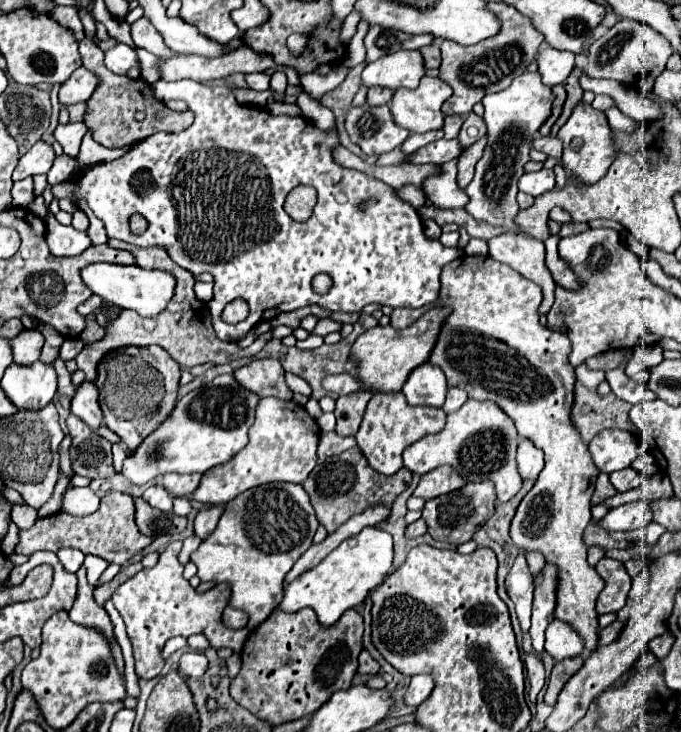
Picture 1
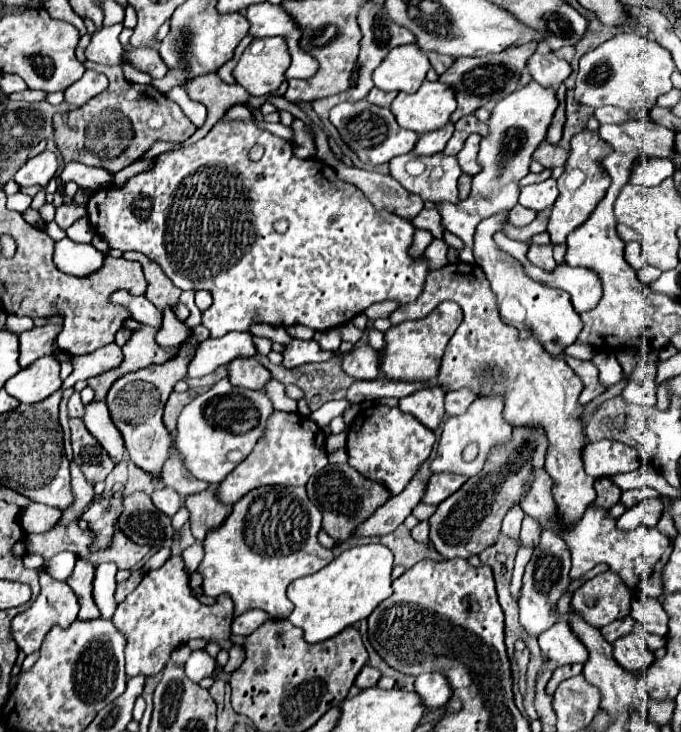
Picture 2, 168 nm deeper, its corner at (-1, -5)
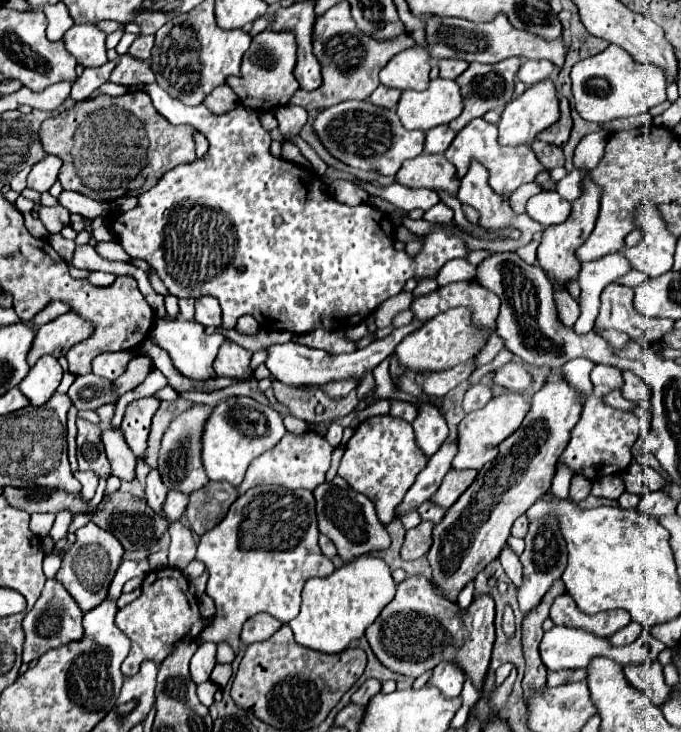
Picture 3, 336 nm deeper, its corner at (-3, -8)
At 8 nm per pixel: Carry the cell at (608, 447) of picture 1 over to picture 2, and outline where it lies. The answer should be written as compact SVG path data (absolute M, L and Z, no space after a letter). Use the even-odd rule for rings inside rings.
M599 440L585 446L583 462L589 476L603 478L637 470L641 466L641 456L637 448L631 448L623 442Z

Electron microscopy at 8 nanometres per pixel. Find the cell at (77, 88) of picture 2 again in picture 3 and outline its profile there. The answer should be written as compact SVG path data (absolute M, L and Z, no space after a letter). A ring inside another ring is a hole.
M107 61L101 67L93 67L93 69L85 69L83 75L75 81L73 89L71 89L71 99L73 101L85 101L91 97L91 93L101 87L105 81L109 81L109 75L113 71L113 67L117 65L117 61Z

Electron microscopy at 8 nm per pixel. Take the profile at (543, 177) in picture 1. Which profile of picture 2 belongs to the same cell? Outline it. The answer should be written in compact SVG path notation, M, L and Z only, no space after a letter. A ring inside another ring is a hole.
M547 178L545 182L539 184L529 184L525 188L521 188L521 196L519 196L519 204L531 210L547 210L555 204L559 196L557 190L557 182L555 178Z

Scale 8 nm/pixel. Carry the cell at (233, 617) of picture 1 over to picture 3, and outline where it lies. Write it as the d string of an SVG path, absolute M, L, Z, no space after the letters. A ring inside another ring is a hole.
M257 613L253 615L249 621L245 621L243 631L241 631L241 641L245 645L257 643L257 641L265 641L269 639L275 631L281 629L281 621L277 621L275 617L271 617L269 613Z

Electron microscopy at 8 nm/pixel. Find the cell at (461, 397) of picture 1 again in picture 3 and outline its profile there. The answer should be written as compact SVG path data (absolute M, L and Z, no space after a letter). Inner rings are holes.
M483 383L471 385L471 389L465 393L465 399L463 399L465 413L471 413L475 409L481 409L485 403L489 403L491 397L493 397L493 391L491 391L489 385L483 385Z

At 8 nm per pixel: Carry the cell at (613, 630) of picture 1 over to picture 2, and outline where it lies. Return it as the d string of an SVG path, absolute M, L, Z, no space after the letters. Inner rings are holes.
M625 634L613 642L613 656L627 672L643 672L655 660L637 634Z

